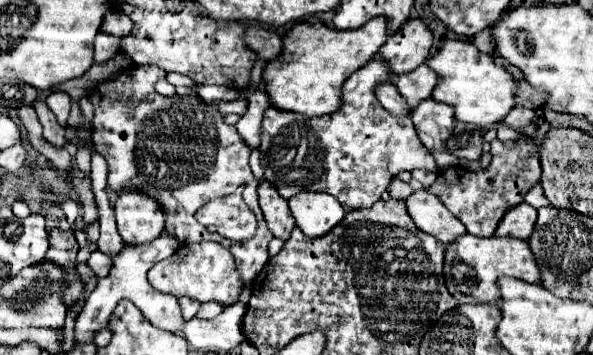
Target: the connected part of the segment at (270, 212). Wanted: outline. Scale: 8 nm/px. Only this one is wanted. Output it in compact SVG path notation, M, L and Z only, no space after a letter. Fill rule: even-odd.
M267 181L259 183L259 207L273 237L287 241L295 227L295 219L287 207L287 201L281 199L277 189Z

